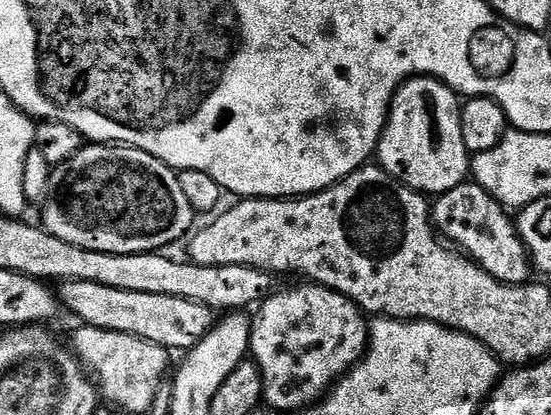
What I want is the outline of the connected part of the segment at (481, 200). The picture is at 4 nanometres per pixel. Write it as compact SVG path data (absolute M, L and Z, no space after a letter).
M473 181L448 189L432 203L434 230L447 244L457 248L471 263L483 267L496 281L522 285L532 275L530 257L518 236L515 220L505 214L509 215L502 204Z

